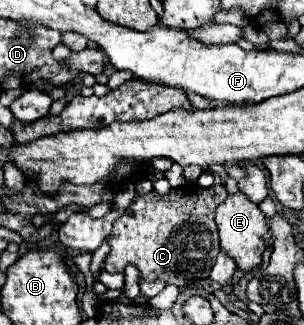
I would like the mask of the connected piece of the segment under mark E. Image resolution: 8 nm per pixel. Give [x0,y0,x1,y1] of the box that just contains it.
[216,193,268,271]

